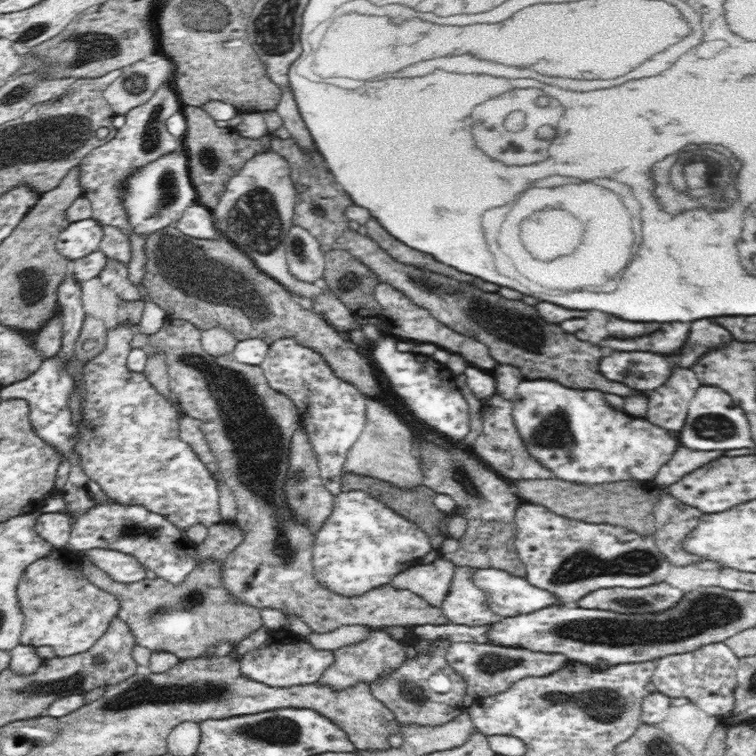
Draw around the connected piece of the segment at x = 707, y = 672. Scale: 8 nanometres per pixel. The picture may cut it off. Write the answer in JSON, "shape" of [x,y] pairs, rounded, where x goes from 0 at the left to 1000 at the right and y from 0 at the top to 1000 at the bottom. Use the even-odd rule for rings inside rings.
{"shape":[[[939,852],[918,862],[894,865],[873,870],[870,884],[862,892],[862,905],[868,915],[881,918],[884,923],[910,923],[929,942],[958,950],[971,937],[971,910],[976,902],[979,870],[960,852]]]}

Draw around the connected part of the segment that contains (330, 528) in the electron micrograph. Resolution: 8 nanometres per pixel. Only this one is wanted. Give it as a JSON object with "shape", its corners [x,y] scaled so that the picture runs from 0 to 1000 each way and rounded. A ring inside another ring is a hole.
{"shape":[[[479,648],[452,651],[442,659],[437,685],[415,709],[415,765],[423,775],[458,791],[479,788],[511,775],[524,759],[548,751],[571,728],[566,706],[526,683],[508,661],[497,661]]]}

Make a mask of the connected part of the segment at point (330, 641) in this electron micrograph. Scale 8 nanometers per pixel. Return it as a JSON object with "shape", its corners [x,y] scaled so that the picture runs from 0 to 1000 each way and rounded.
{"shape":[[[452,828],[452,831],[442,833],[442,836],[434,836],[434,839],[413,836],[413,839],[399,841],[399,844],[402,844],[402,849],[413,852],[421,860],[439,860],[442,862],[442,860],[447,860],[452,854],[481,847],[487,841],[487,833],[492,833],[492,831],[484,831],[484,828]]]}

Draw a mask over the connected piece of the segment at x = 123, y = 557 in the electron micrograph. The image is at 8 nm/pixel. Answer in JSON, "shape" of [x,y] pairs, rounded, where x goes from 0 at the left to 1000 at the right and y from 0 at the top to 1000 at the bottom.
{"shape":[[[122,725],[114,728],[114,735],[124,749],[135,751],[153,770],[180,772],[185,767],[193,767],[196,751],[188,743],[183,743],[183,738],[175,733],[140,728],[140,725]]]}

